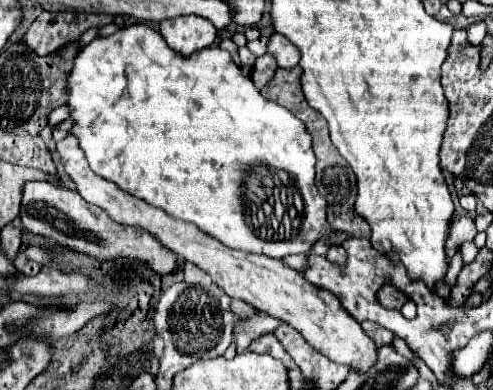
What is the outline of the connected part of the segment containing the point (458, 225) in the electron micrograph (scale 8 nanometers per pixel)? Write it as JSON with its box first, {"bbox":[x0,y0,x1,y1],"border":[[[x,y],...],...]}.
{"bbox":[445,214,477,260],"border":[[[469,214],[457,216],[449,228],[449,238],[447,238],[447,248],[445,248],[447,258],[451,260],[451,256],[457,252],[457,246],[467,240],[473,240],[475,234],[477,234],[477,228],[475,228],[473,216],[469,216]]]}

